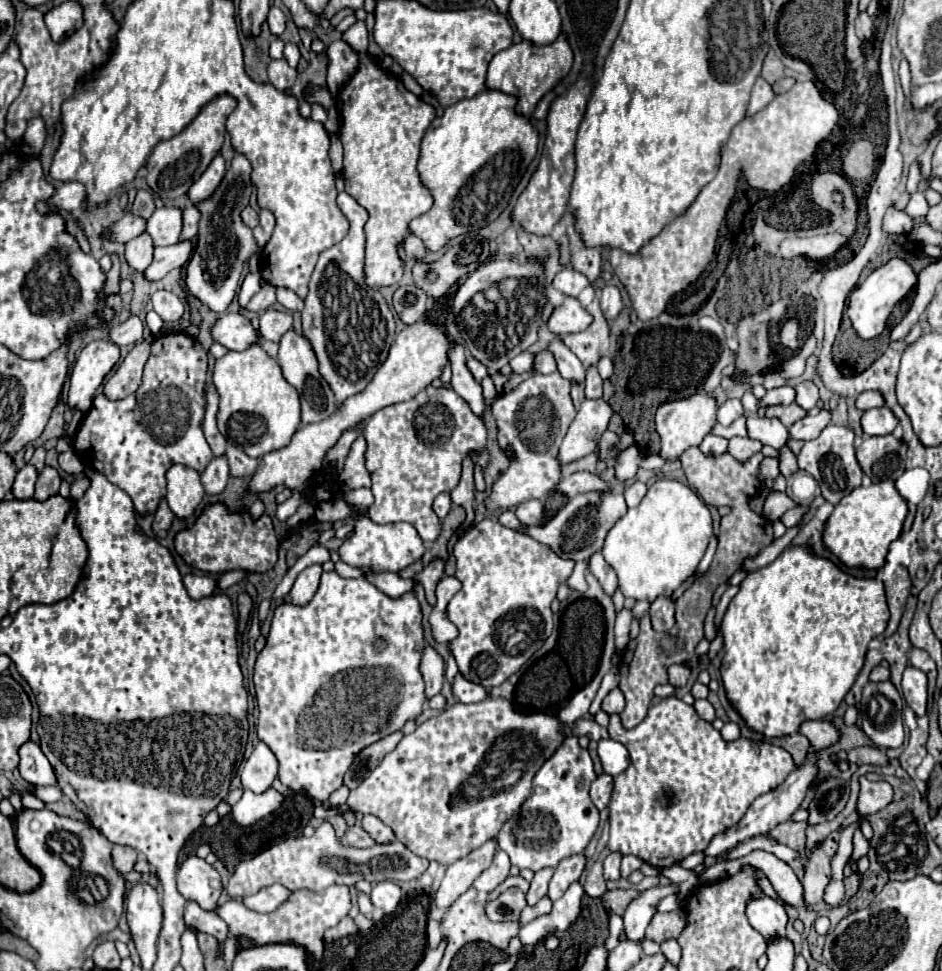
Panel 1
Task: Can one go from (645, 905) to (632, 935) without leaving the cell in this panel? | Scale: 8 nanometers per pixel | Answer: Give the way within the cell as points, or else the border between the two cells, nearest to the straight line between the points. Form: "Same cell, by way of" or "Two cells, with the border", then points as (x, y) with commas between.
Same cell, by way of (634, 933)

